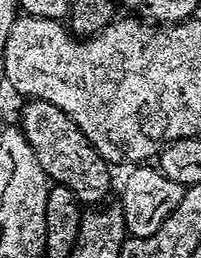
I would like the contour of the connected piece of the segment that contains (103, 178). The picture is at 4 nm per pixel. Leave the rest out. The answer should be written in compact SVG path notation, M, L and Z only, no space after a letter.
M29 98L20 115L18 126L23 131L26 141L38 157L38 165L48 174L53 184L70 189L74 197L84 205L100 205L109 198L108 190L112 187L110 164L90 145L86 133L74 125L74 121L58 105L45 99Z

